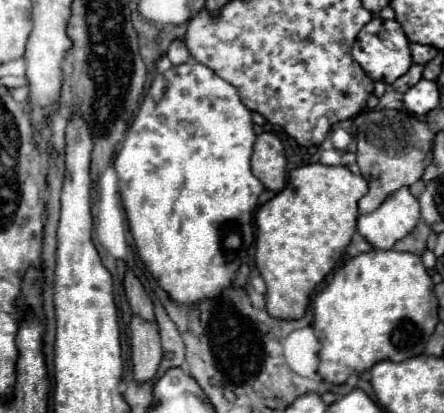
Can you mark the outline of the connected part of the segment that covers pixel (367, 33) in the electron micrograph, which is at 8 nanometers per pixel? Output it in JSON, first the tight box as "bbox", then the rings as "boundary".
{"bbox":[353,17,411,83],"boundary":[[[373,17],[357,35],[353,45],[353,59],[363,67],[363,71],[373,79],[381,83],[393,83],[401,75],[405,75],[411,67],[411,51],[409,51],[409,39],[405,37],[401,25],[397,21],[385,21],[379,17]]]}

